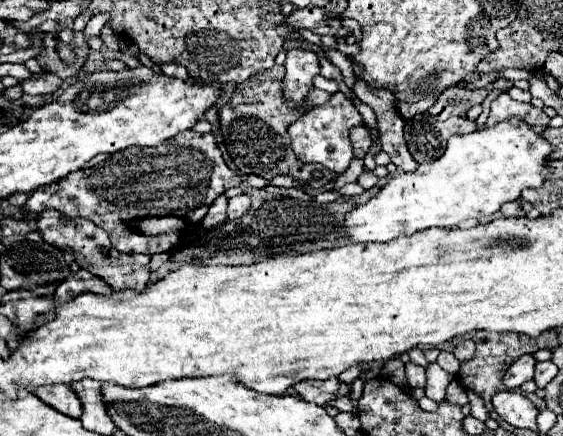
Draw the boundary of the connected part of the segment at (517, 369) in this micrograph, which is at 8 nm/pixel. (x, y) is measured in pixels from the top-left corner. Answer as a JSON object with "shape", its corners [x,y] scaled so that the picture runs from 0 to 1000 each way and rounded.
{"shape":[[[931,814],[931,819],[920,819],[906,846],[899,851],[895,860],[895,883],[902,892],[917,892],[924,888],[931,874],[941,874],[948,865],[948,837],[952,837],[952,823],[948,814]]]}

